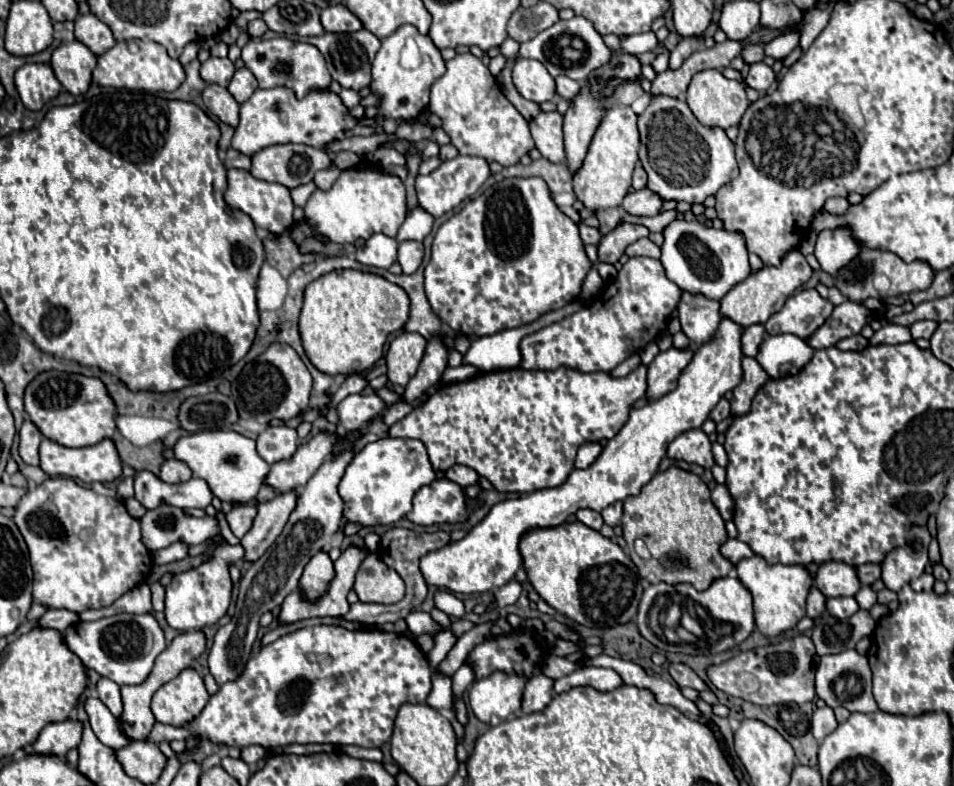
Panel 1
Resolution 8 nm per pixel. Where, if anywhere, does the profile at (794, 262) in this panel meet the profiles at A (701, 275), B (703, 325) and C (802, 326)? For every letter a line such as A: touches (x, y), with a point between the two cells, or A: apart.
A: touches (733, 286)
B: touches (720, 309)
C: touches (782, 305)

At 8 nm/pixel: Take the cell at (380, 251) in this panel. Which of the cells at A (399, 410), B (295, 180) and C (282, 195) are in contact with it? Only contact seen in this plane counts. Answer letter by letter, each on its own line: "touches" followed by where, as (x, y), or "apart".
A: apart
B: apart
C: apart

